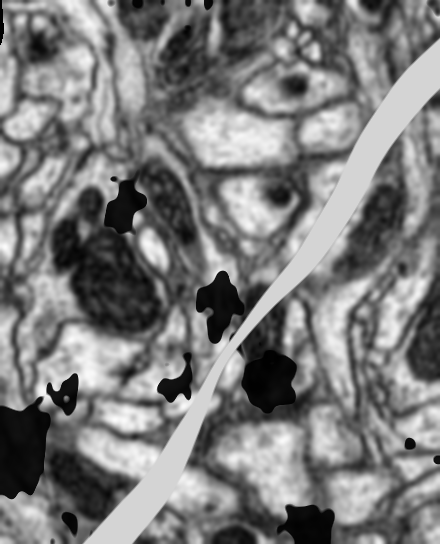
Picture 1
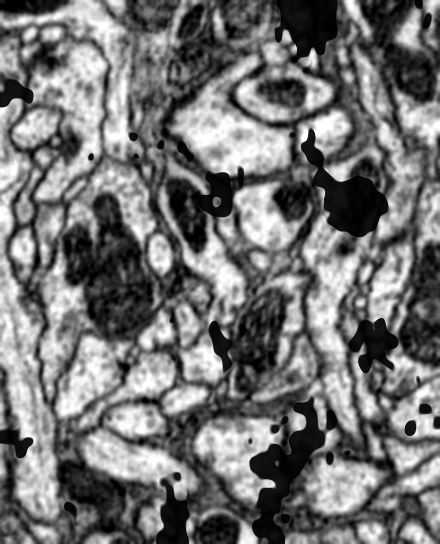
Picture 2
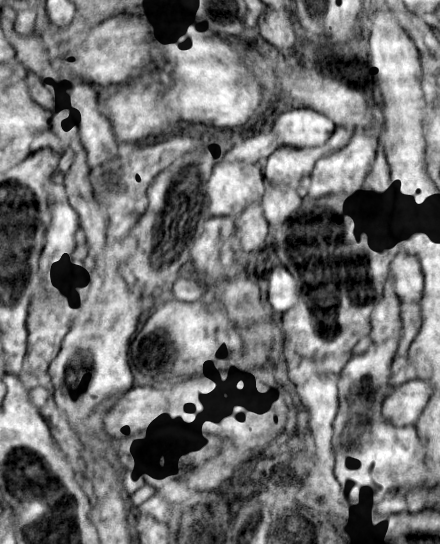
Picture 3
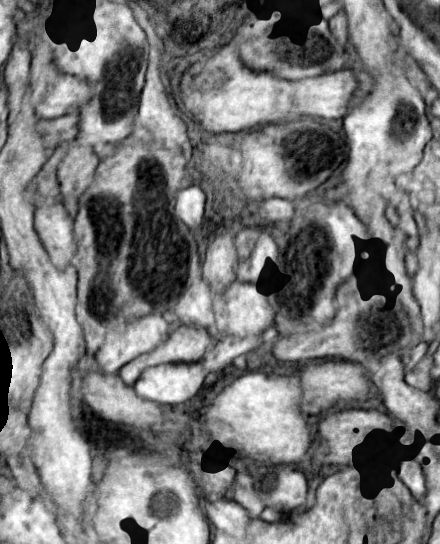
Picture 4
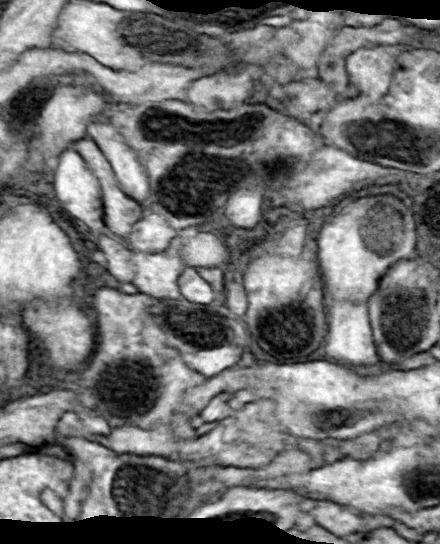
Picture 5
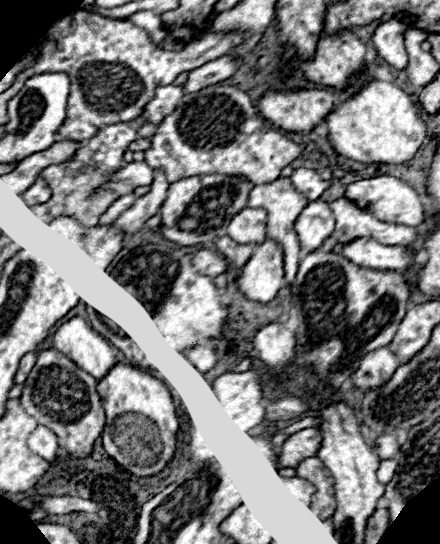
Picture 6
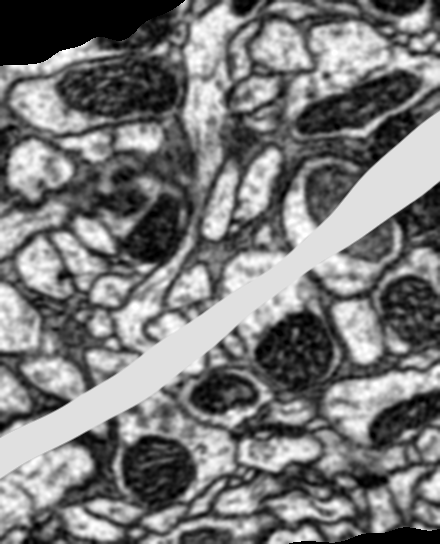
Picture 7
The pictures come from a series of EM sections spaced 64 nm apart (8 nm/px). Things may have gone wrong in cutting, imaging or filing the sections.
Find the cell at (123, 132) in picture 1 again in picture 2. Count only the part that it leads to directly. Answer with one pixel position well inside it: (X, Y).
(137, 103)

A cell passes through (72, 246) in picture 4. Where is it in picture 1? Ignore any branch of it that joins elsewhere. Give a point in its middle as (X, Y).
(5, 238)

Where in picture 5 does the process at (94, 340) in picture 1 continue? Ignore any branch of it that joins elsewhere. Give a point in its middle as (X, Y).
(128, 174)

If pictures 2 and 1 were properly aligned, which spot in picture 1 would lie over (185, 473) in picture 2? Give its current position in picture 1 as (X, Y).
(196, 486)

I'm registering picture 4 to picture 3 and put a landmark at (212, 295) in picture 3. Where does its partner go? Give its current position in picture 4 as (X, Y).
(253, 203)

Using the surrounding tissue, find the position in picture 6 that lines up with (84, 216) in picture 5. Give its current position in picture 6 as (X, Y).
(367, 188)

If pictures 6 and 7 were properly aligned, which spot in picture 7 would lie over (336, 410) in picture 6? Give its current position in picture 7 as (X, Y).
(197, 117)

